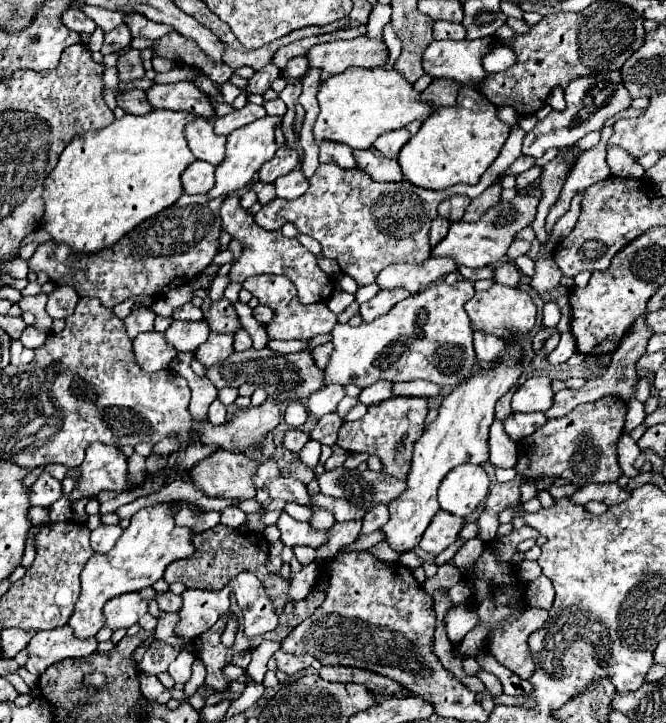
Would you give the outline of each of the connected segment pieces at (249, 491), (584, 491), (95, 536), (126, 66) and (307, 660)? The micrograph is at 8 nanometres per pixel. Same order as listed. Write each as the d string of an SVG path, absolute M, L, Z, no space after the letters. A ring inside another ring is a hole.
M217 450L205 460L189 468L189 480L211 498L255 498L255 486L251 482L253 470L259 462L245 454L229 454Z
M611 482L611 484L589 484L589 486L579 488L571 496L571 502L573 504L587 504L589 500L599 500L599 502L605 502L607 506L613 506L613 504L625 502L631 494L633 494L631 490L621 488L615 482Z
M101 524L99 528L95 528L91 532L91 546L93 546L95 552L105 554L117 544L121 534L123 534L121 526L105 526L105 524Z
M131 48L129 52L125 52L117 62L117 72L121 82L133 82L133 80L145 78L145 68L143 68L139 50Z
M277 650L275 652L275 660L277 660L277 668L281 670L281 672L285 672L285 674L297 674L297 672L301 672L301 670L305 670L305 668L309 668L311 666L311 662L313 662L313 658L309 656L309 654L301 654L301 656L289 656L289 654L285 654L285 652L281 652L281 650Z

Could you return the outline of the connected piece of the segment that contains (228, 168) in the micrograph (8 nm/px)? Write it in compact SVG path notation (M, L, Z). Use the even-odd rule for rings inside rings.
M265 116L259 118L239 130L235 130L233 134L227 136L227 146L225 146L225 158L223 162L217 166L215 172L215 186L207 192L209 198L217 198L217 196L227 196L235 190L241 190L243 186L247 186L253 180L253 174L261 168L263 162L267 162L277 146L275 146L275 136L273 136L273 128L281 122L279 116Z

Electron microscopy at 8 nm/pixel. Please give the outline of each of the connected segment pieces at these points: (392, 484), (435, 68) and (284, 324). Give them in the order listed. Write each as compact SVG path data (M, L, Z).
M343 466L317 478L323 494L333 498L345 498L365 512L369 512L377 504L391 504L407 490L405 482L399 482L385 472L357 472L345 470Z
M495 38L437 40L423 54L423 70L435 78L451 78L475 90L487 78L481 60L495 48Z
M275 274L253 276L243 282L243 288L249 290L259 300L259 304L273 308L275 320L267 324L267 336L273 340L313 338L319 334L327 334L337 322L337 316L327 308L325 302L317 302L317 304L309 304L309 306L303 306L301 302L297 302L297 294L293 290L293 284L285 276L275 276Z

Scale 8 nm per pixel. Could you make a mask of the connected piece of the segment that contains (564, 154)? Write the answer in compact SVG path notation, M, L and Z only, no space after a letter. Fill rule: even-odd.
M567 146L567 148L561 148L559 154L545 164L543 168L543 174L539 178L539 186L541 186L541 202L537 206L537 216L533 220L533 230L539 238L539 242L543 244L547 240L547 234L545 234L545 216L549 214L549 208L559 200L559 194L561 194L561 188L565 184L565 178L567 178L567 172L569 172L569 162L573 162L573 156L575 156L575 150L573 146Z

